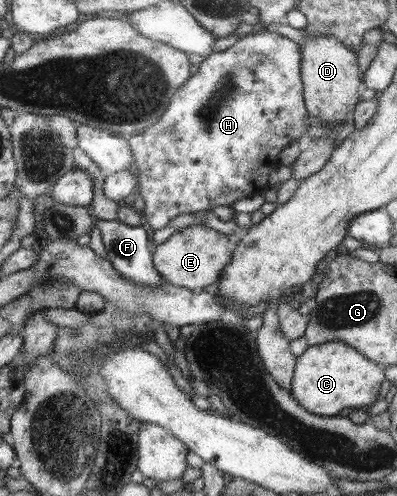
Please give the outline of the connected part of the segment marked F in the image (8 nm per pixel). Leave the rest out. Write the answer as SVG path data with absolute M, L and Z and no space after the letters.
M99 220L95 221L95 226L101 230L103 235L103 244L105 244L107 252L106 260L117 270L117 273L121 273L125 277L126 281L141 288L159 288L165 283L161 274L154 267L149 235L143 226L130 227L119 220Z

